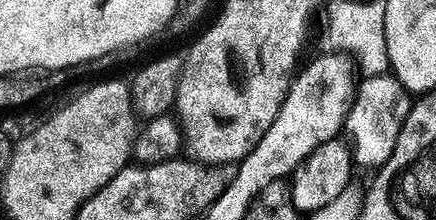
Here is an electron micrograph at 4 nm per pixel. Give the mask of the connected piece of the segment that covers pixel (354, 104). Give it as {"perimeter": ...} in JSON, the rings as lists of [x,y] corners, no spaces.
{"perimeter":[[[391,74],[364,76],[361,81],[355,85],[342,128],[346,136],[348,132],[346,140],[350,145],[351,159],[359,167],[361,164],[364,168],[378,170],[390,158],[394,142],[398,142],[398,130],[402,130],[402,122],[406,122],[413,101]]]}

